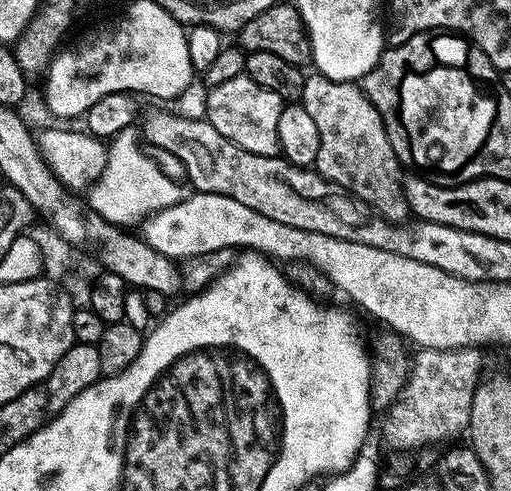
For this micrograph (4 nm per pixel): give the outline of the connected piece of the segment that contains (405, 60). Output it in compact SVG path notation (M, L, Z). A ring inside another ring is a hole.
M421 31L420 33L416 33L408 41L383 50L382 55L378 58L378 64L361 79L360 86L367 98L370 99L372 106L380 113L382 123L386 127L386 133L392 133L392 141L390 144L395 153L400 153L400 158L398 158L399 164L408 161L408 151L404 151L404 141L400 141L402 135L396 131L394 121L392 121L392 109L394 109L394 105L396 105L396 83L398 83L400 75L402 75L408 67L420 69L422 65L426 67L430 61L440 59L440 57L444 57L444 59L448 59L448 61L452 59L452 63L458 65L458 63L462 63L462 59L464 59L464 49L466 49L466 46L469 44L470 40L467 39L466 36L457 33Z

